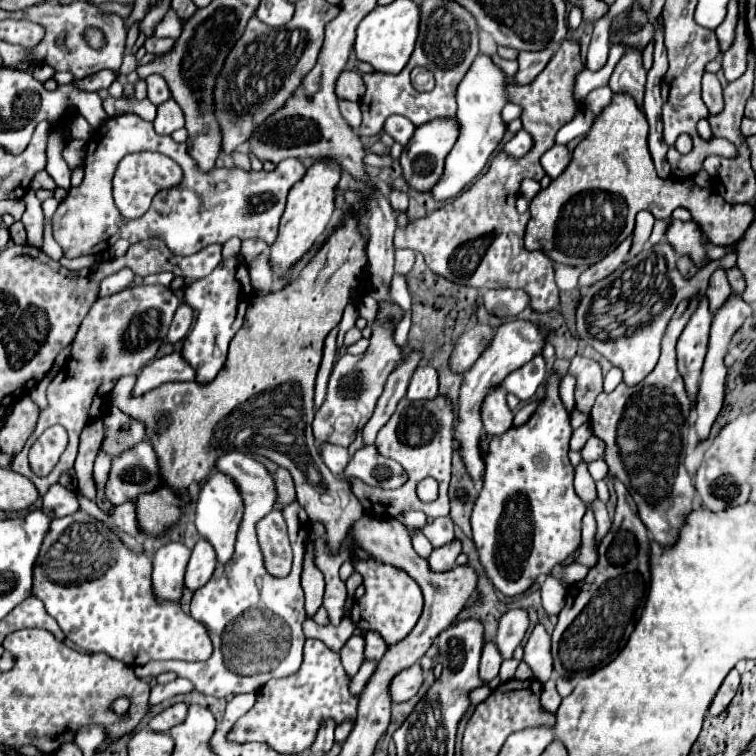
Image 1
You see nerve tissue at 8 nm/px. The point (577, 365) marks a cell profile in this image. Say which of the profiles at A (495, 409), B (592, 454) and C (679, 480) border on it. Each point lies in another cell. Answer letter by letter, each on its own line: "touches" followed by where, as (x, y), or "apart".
A: apart
B: apart
C: touches (594, 401)

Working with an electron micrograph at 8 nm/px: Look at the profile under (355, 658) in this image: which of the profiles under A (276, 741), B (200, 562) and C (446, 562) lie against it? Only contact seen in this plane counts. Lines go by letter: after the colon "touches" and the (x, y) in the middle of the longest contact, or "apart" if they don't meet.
A: touches (343, 666)
B: apart
C: apart

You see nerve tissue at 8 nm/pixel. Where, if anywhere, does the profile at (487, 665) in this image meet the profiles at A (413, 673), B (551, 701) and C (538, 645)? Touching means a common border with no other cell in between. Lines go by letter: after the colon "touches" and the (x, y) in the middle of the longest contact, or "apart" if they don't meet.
A: apart
B: apart
C: apart

